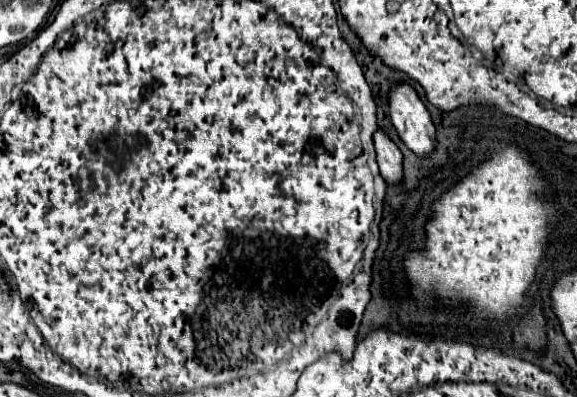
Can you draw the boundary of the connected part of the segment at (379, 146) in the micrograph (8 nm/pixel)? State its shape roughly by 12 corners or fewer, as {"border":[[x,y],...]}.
{"border":[[382,130],[374,134],[384,182],[404,178],[402,152]]}

